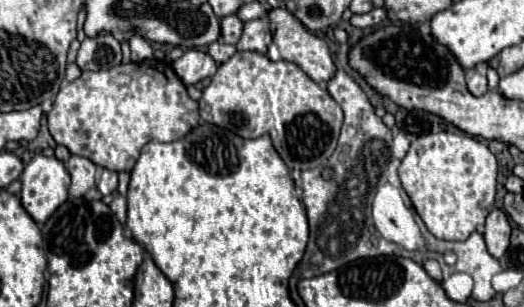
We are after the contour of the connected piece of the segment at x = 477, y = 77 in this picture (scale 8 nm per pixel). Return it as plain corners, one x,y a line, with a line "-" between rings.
471,74
469,78
467,78
467,88
469,88
469,92
473,94
473,96
483,96
489,88
487,88
487,78
483,76
483,74

